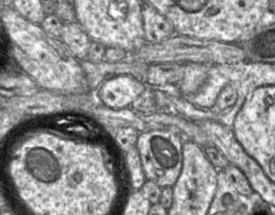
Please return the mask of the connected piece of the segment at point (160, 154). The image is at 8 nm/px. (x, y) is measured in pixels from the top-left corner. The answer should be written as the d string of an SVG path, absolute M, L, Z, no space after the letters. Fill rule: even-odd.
M165 130L139 133L136 149L147 180L161 188L172 187L182 169L184 138Z

